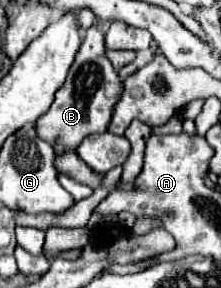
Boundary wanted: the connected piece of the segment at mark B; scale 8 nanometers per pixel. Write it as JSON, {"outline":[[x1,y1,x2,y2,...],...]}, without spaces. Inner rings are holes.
{"outline":[[90,26,80,44,74,64,70,66,68,78,58,88,50,110,36,120,36,134,44,138,50,146,54,146,54,152,60,156,66,152,74,152,86,136,102,134,108,130,112,108,118,102,120,94,122,80,106,58,104,34,96,26]]}

